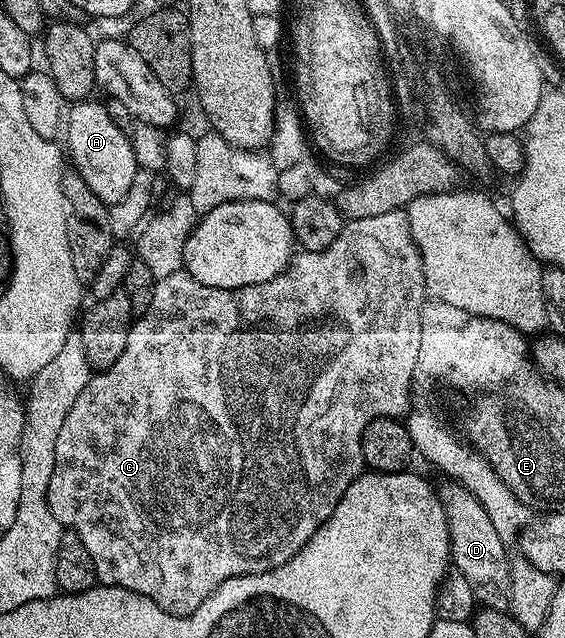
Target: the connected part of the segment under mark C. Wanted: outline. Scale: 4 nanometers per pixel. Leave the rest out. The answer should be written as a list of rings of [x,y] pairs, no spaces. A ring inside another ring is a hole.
[[[404,210],[386,212],[382,216],[353,218],[345,221],[338,240],[334,240],[334,244],[330,244],[330,248],[326,248],[322,252],[297,253],[283,272],[274,276],[274,280],[266,280],[263,284],[243,286],[237,290],[210,288],[206,284],[194,280],[194,276],[190,276],[183,268],[170,276],[159,279],[154,288],[154,300],[150,300],[150,308],[132,323],[130,336],[126,339],[126,349],[123,350],[122,356],[118,356],[118,360],[114,360],[114,364],[110,364],[110,368],[93,373],[86,388],[82,388],[82,396],[78,396],[78,400],[74,400],[74,408],[70,408],[70,416],[66,416],[66,420],[62,420],[62,432],[58,432],[58,448],[54,448],[54,476],[50,476],[50,488],[48,489],[50,512],[54,512],[54,520],[58,520],[65,531],[76,534],[82,540],[82,544],[86,544],[86,552],[90,552],[90,560],[94,560],[97,583],[102,586],[117,586],[118,588],[126,588],[130,592],[144,594],[150,600],[154,600],[154,604],[158,604],[158,608],[179,618],[185,618],[187,614],[193,614],[202,604],[202,600],[210,597],[226,580],[237,578],[243,574],[261,574],[290,561],[304,547],[306,540],[310,540],[310,536],[314,536],[314,532],[318,532],[318,528],[322,528],[325,520],[332,515],[338,500],[342,500],[346,488],[350,488],[350,484],[354,484],[354,480],[365,473],[366,467],[360,441],[366,424],[370,424],[370,420],[375,418],[403,419],[409,413],[410,407],[413,405],[413,403],[411,404],[412,377],[417,377],[418,374],[418,344],[422,341],[422,308],[425,301],[423,257],[420,255],[419,247],[416,246],[414,236],[411,234],[411,226]]]

